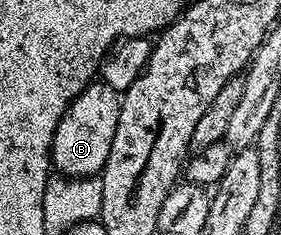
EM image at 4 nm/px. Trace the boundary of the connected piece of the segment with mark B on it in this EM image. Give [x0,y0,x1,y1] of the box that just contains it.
[51,84,120,178]

